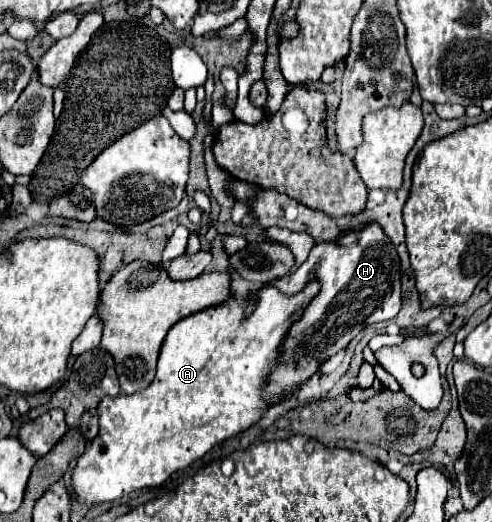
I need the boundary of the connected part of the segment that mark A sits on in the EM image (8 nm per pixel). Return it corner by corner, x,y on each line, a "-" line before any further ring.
310,283
296,295
280,295
274,287
266,287
258,293
258,307
248,319
244,319
244,307
254,299
252,295
242,301
232,297
232,303
226,303
224,307
210,307
208,311
200,311
176,323
164,339
152,385
134,395
104,397
100,401
98,437
90,441
72,475
78,499
82,503
96,505
120,499
136,489
158,487
172,473
186,469
190,463
200,459
216,443
254,425
270,407
262,399
260,389
264,377
278,361
280,339
284,337
284,331
288,331
288,327
302,315
304,307
308,307
318,289
318,283

